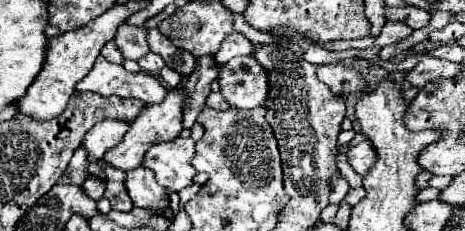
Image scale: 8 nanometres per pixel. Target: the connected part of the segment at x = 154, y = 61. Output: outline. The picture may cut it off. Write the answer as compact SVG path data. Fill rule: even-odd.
M147 53L145 57L141 57L139 59L139 67L141 67L141 71L145 71L145 73L159 73L159 69L163 67L165 63L163 63L163 59L161 59L161 55L155 55L155 53Z

